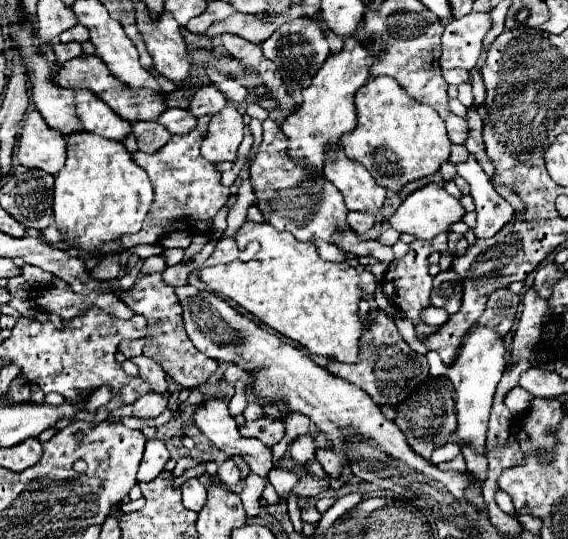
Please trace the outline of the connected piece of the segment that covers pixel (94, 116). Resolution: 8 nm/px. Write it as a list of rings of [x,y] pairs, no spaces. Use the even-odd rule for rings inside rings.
[[[87,89],[75,91],[75,111],[87,131],[101,133],[103,137],[117,141],[123,141],[125,135],[131,133],[131,125]]]

